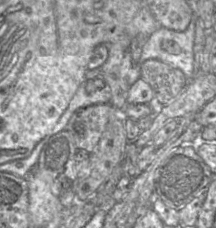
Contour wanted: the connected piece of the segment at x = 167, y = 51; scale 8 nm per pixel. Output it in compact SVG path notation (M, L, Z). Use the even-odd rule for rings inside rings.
M194 19L183 31L160 27L142 41L141 61L163 61L180 69L188 79L191 79L198 73L194 59L194 35Z

